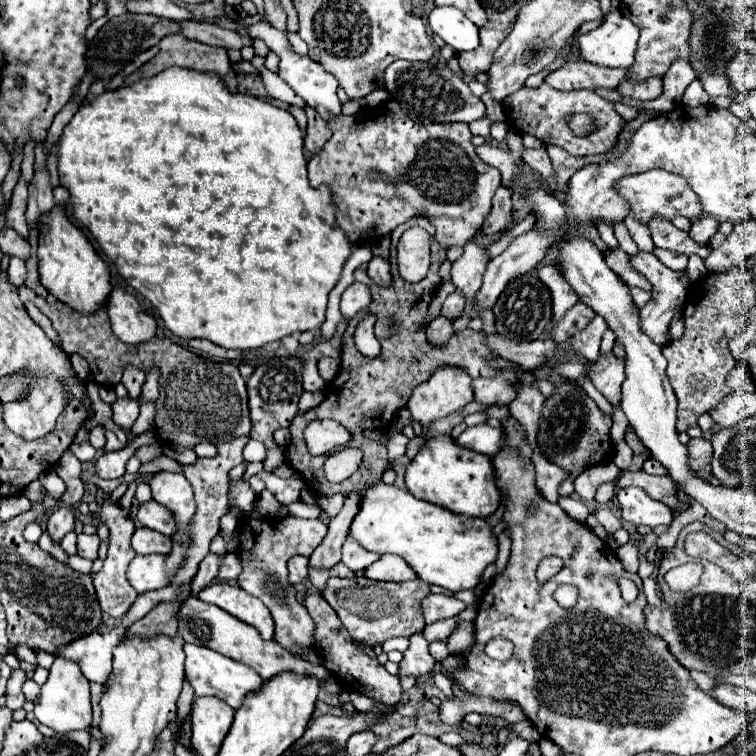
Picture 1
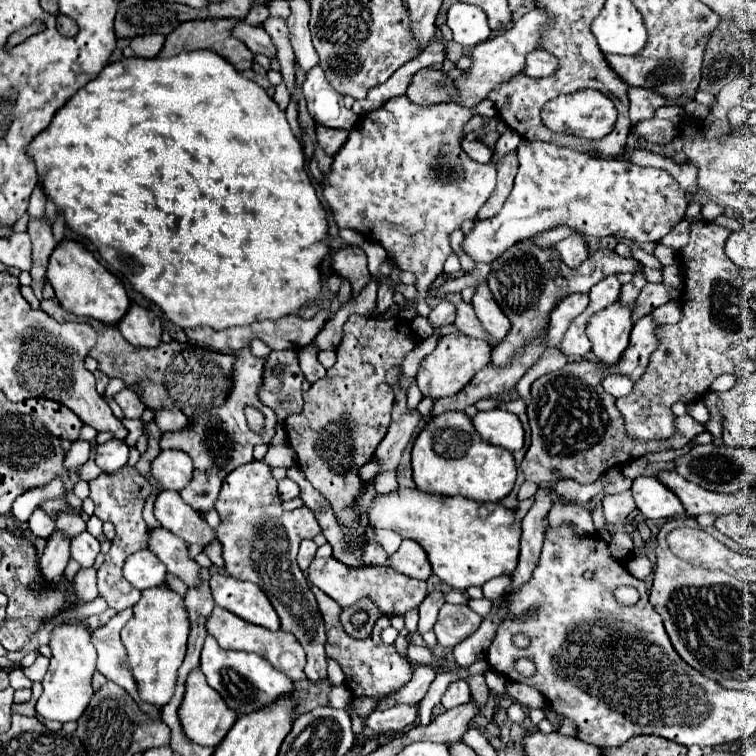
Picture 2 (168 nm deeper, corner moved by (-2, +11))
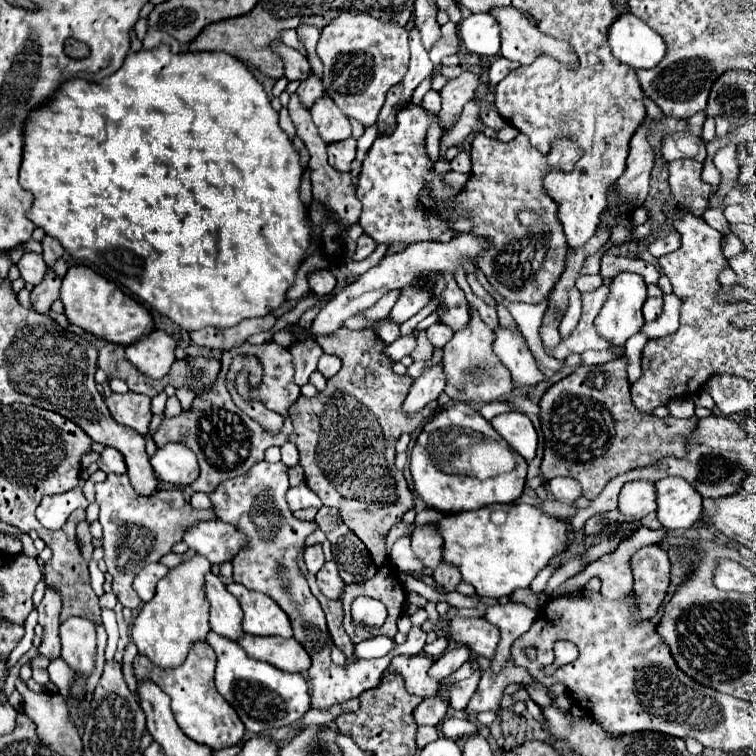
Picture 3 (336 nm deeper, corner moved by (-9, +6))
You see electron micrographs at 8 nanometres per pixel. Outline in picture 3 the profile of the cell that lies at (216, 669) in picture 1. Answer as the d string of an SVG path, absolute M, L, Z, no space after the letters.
M209 632L205 640L217 654L215 686L237 710L247 730L255 734L267 734L269 730L295 724L309 710L309 686L301 674L281 672L271 668L267 662L253 660L237 642L227 642L227 638L219 638L217 634Z

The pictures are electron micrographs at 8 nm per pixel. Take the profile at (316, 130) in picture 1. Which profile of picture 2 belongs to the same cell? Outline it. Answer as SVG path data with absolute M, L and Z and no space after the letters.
M316 125L318 145L330 157L340 149L340 145L344 145L346 137L348 137L348 131L344 131L344 129L332 129L332 127L324 127L324 125Z

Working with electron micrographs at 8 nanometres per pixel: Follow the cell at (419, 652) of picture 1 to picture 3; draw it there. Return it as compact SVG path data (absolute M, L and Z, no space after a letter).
M441 562L441 564L435 568L433 578L437 580L437 584L439 584L445 592L453 592L455 586L461 582L459 570L457 570L453 564L449 564L449 562Z

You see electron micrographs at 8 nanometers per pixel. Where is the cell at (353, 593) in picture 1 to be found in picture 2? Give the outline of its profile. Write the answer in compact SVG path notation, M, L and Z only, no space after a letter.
M316 557L308 567L308 579L318 589L322 589L326 595L336 599L340 607L352 607L362 597L370 597L372 603L388 617L406 615L408 611L416 609L424 601L424 597L428 595L426 581L404 577L390 567L376 567L376 565L374 567L348 567L340 561L336 561L334 557L328 557L328 559Z

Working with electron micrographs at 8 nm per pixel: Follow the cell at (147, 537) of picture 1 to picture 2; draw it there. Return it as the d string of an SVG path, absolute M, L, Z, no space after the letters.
M156 527L148 531L148 549L168 567L168 573L180 577L188 587L198 585L198 569L196 561L190 561L186 555L186 543L170 533L164 527Z

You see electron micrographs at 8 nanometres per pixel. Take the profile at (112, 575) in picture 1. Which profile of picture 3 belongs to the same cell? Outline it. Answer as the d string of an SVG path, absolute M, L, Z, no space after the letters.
M109 474L103 482L95 484L97 504L99 504L99 522L103 526L103 560L107 572L113 576L113 592L125 608L137 608L141 600L133 590L133 578L145 564L157 562L161 556L171 552L171 546L181 542L185 532L207 520L217 520L215 508L211 510L193 510L185 500L181 490L159 490L151 498L143 498L131 490L127 474Z

